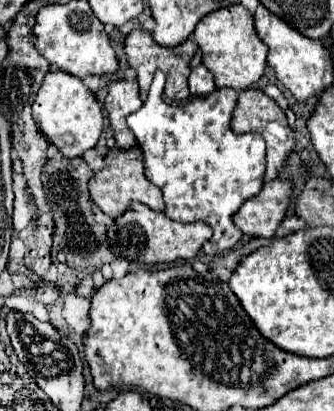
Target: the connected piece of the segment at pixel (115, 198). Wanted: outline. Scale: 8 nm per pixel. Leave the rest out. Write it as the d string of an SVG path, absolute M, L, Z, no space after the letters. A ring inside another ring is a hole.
M119 147L109 149L109 153L105 155L105 167L101 171L97 171L89 181L89 193L91 193L93 203L99 205L99 209L103 213L107 213L111 219L121 217L133 201L147 205L153 211L165 209L161 189L155 187L151 181L147 181L145 173L143 173L143 153L139 147L133 147L127 151L119 149Z

